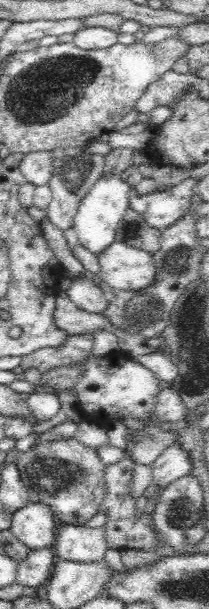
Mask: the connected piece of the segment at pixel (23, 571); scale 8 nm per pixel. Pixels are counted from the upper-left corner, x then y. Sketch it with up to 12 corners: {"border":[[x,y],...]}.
{"border":[[52,548],[29,550],[16,582],[37,588],[55,566]]}

